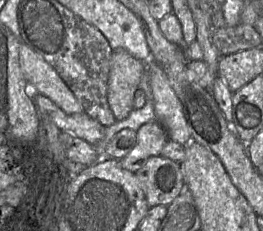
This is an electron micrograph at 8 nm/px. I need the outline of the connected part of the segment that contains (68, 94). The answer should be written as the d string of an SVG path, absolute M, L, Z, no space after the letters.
M24 43L19 49L19 65L33 93L49 98L66 114L84 112L83 107L56 70L40 54Z

